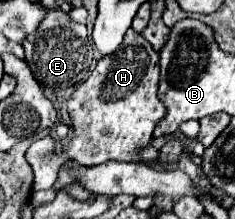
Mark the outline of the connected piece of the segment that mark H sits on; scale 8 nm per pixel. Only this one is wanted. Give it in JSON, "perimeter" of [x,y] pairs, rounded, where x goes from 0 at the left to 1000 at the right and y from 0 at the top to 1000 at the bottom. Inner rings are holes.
{"perimeter":[[[570,132],[536,142],[502,242],[426,260],[383,352],[289,452],[289,516],[315,626],[357,626],[460,699],[460,726],[596,735],[587,689],[613,680],[655,571],[698,534],[706,498],[672,461],[681,260],[647,205]]]}

